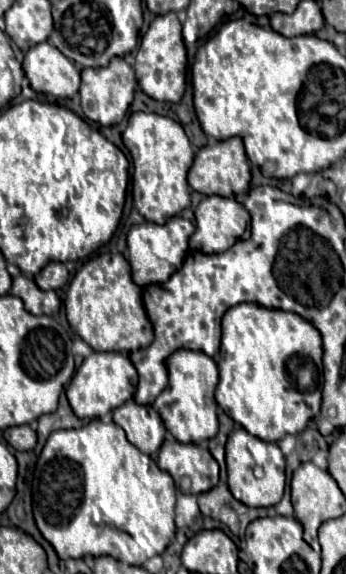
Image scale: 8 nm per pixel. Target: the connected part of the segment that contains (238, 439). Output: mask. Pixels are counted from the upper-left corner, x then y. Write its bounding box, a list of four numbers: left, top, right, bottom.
[227,429,285,507]

